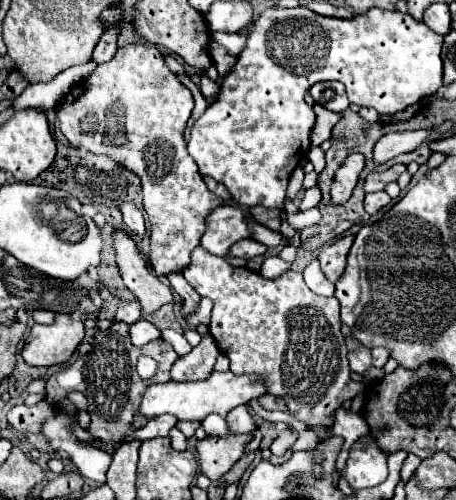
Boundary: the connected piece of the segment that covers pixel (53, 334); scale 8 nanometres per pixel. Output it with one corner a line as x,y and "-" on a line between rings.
57,314
53,324
33,324
21,356
29,366
67,362
83,340
83,334
81,320
73,320
69,314

